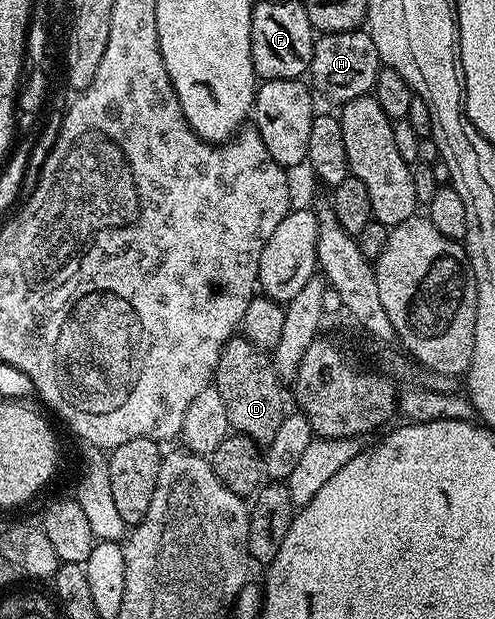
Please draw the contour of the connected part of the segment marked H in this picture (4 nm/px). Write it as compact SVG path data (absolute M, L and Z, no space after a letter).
M357 29L346 32L328 32L319 34L314 41L314 52L310 62L309 78L314 78L313 86L319 87L327 100L338 99L339 104L369 95L374 90L376 77L382 72L383 61L376 53L376 41L372 41L370 32Z

